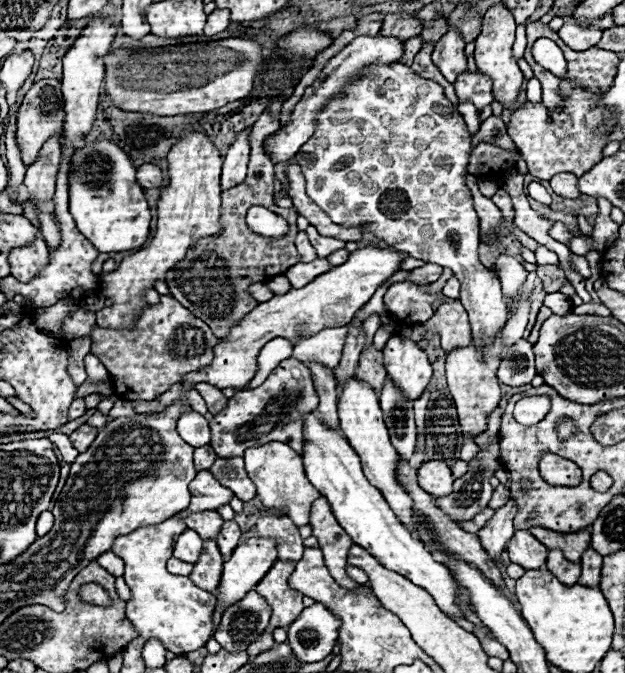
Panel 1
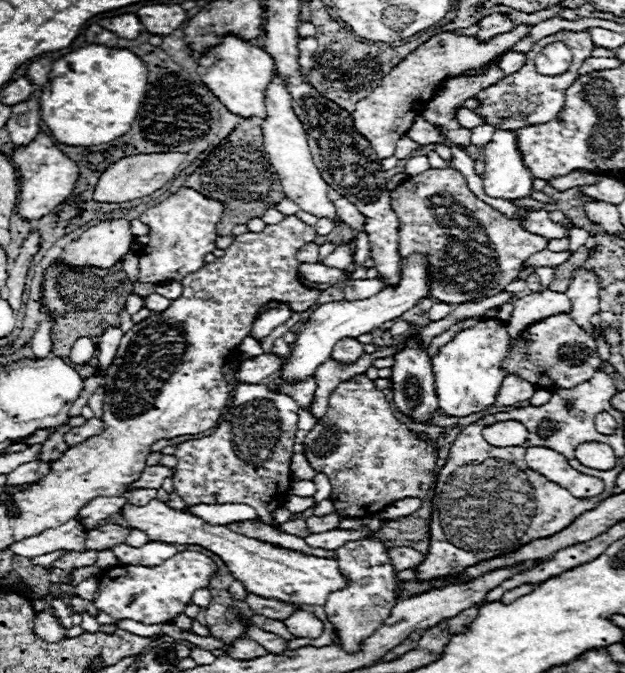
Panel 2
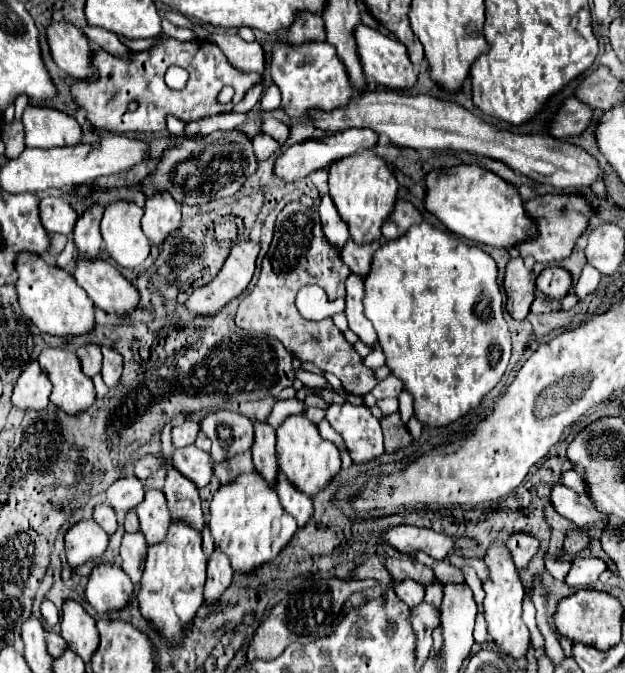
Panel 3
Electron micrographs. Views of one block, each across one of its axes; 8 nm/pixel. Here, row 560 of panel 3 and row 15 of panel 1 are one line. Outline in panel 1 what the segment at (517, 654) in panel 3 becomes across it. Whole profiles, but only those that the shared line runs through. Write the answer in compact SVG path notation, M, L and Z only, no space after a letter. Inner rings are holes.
M502 4L490 6L488 12L484 14L482 32L480 32L478 38L476 38L476 52L474 52L478 70L492 78L494 98L496 98L498 102L502 102L504 106L510 106L510 104L516 102L520 84L522 84L522 80L524 80L524 76L522 76L522 72L520 72L520 68L518 68L514 56L512 56L514 30L516 30L516 22L514 22L512 12L510 12L506 6L502 6Z

